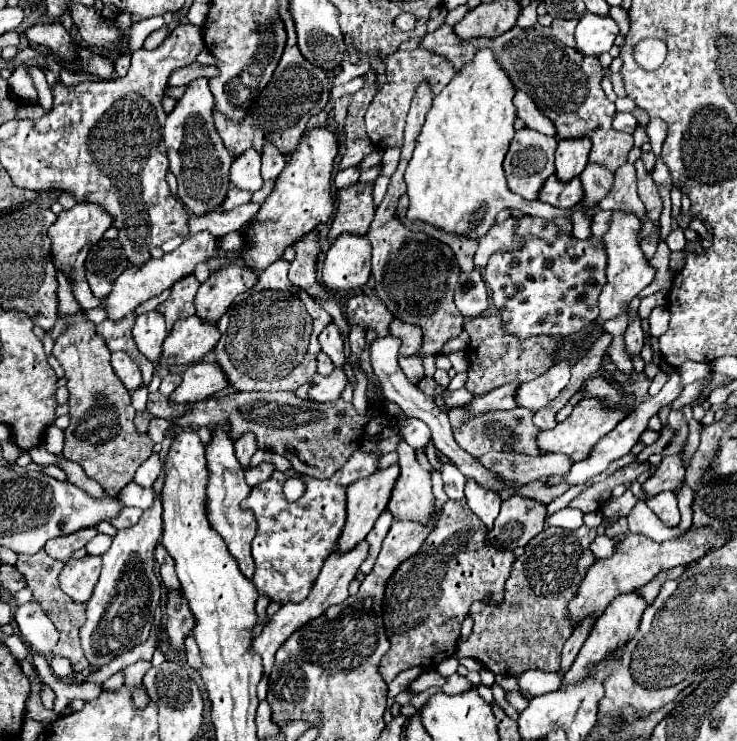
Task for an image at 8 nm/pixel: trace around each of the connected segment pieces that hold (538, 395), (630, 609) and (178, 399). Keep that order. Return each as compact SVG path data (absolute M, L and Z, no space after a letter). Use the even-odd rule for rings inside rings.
M563 358L547 374L543 374L531 382L521 384L521 388L517 392L517 404L537 412L549 400L559 396L559 392L567 386L569 370L571 370L571 360Z
M635 592L615 598L613 604L605 610L605 614L601 614L601 616L597 618L597 622L595 622L595 626L593 626L589 638L585 640L585 644L583 644L583 648L581 648L581 652L579 652L579 656L575 658L575 662L573 662L573 666L569 668L569 672L565 674L563 686L565 686L565 684L573 684L573 682L577 682L577 680L583 680L583 678L587 676L589 668L591 668L595 662L601 662L609 652L613 652L615 648L619 648L619 644L631 640L633 634L637 632L637 626L639 626L639 620L641 620L641 614L643 614L645 608L647 608L645 600L637 598Z
M203 360L203 362L191 364L185 370L183 382L171 394L171 402L187 404L187 402L205 400L227 386L229 386L229 380L225 378L225 374L221 374L221 366L217 366L217 362Z

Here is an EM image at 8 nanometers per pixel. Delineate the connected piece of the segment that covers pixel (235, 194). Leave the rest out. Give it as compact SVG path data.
M231 188L227 192L227 200L221 204L221 210L233 210L241 204L247 204L251 200L251 192L249 190L241 190L241 188Z

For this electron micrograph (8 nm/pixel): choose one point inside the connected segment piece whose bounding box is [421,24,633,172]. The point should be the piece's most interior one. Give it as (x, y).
(566, 86)

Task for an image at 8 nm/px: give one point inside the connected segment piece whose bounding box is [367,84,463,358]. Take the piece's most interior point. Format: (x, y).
(416, 279)

